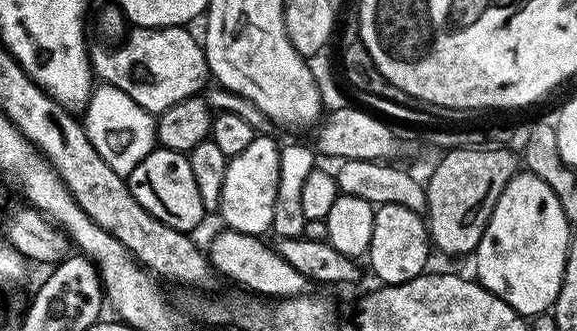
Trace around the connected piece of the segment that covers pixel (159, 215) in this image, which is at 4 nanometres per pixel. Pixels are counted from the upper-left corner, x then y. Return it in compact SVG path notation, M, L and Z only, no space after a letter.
M156 146L136 167L130 168L126 176L127 187L133 197L157 221L184 233L194 232L194 227L205 218L201 193L193 169L189 169L187 155L181 151L170 151Z

